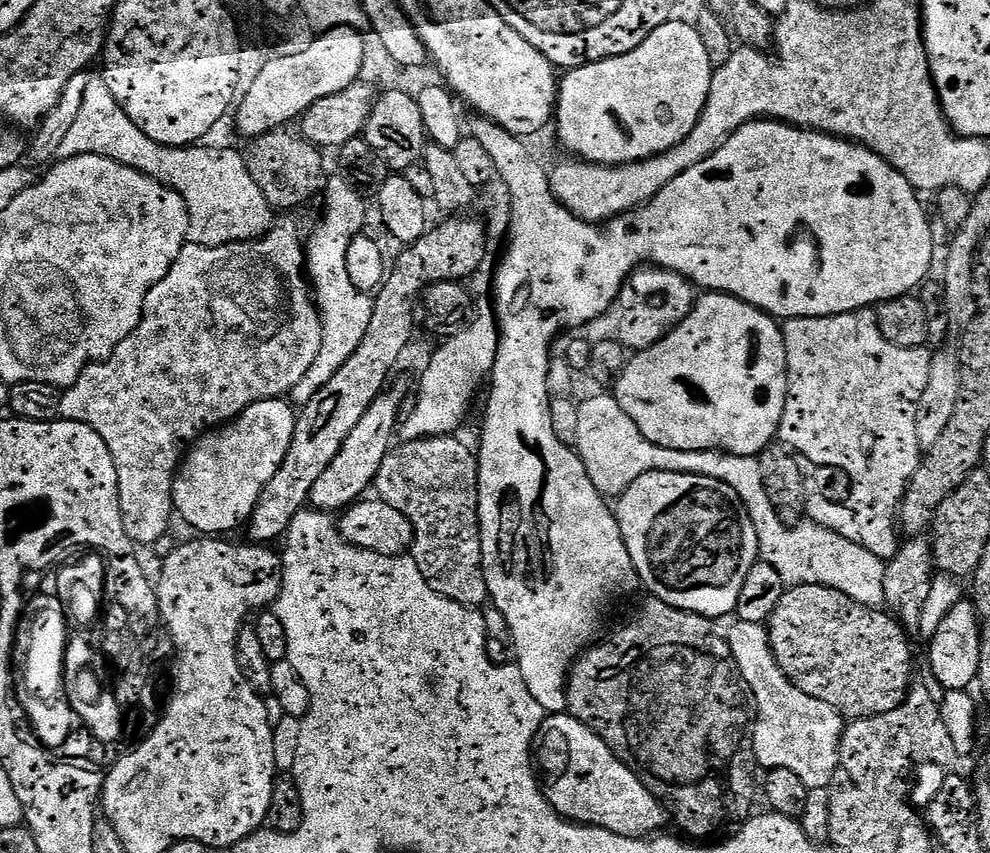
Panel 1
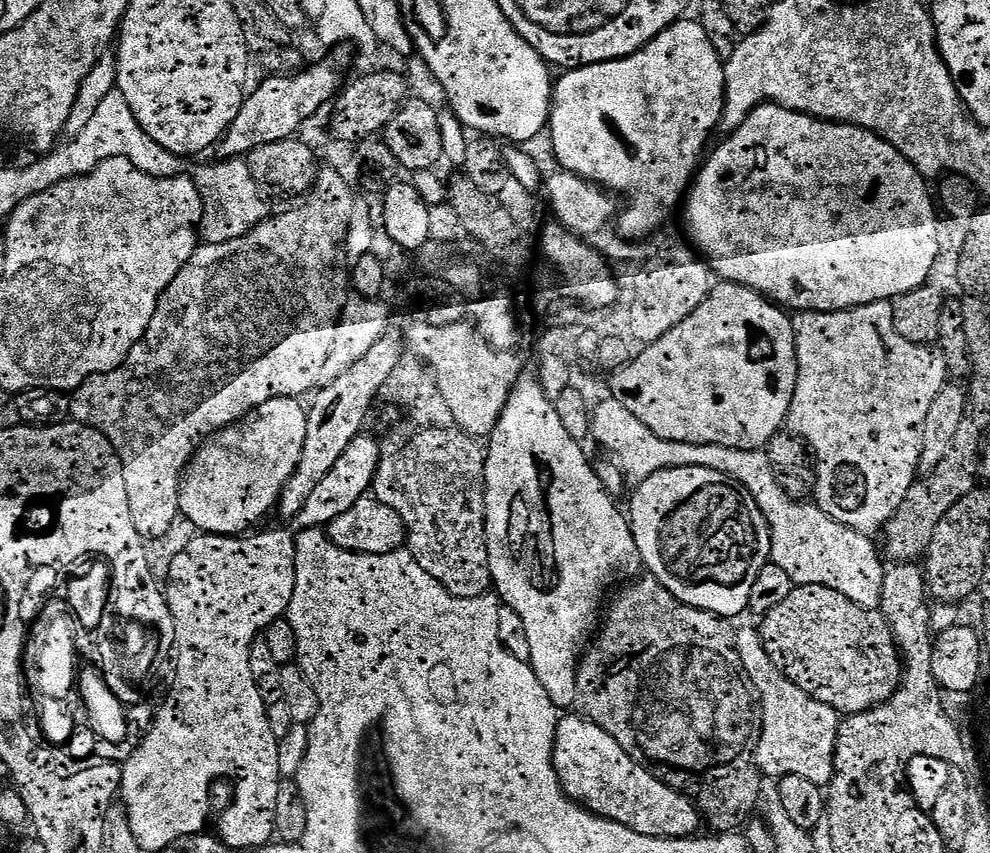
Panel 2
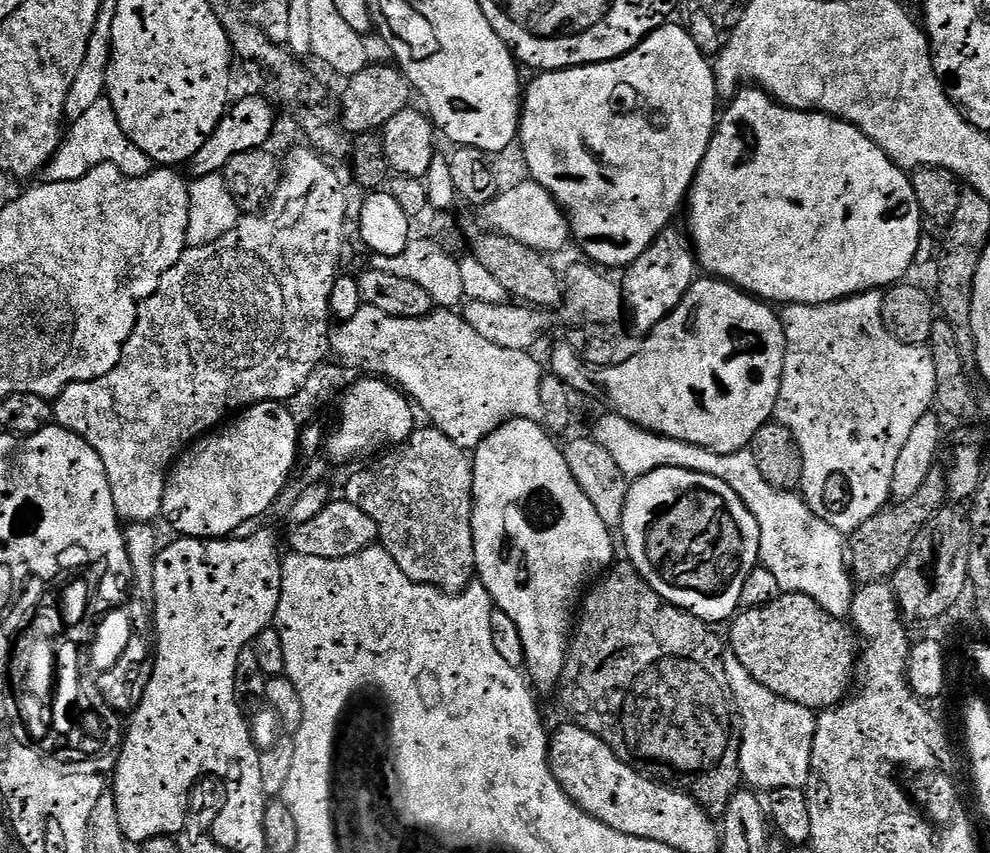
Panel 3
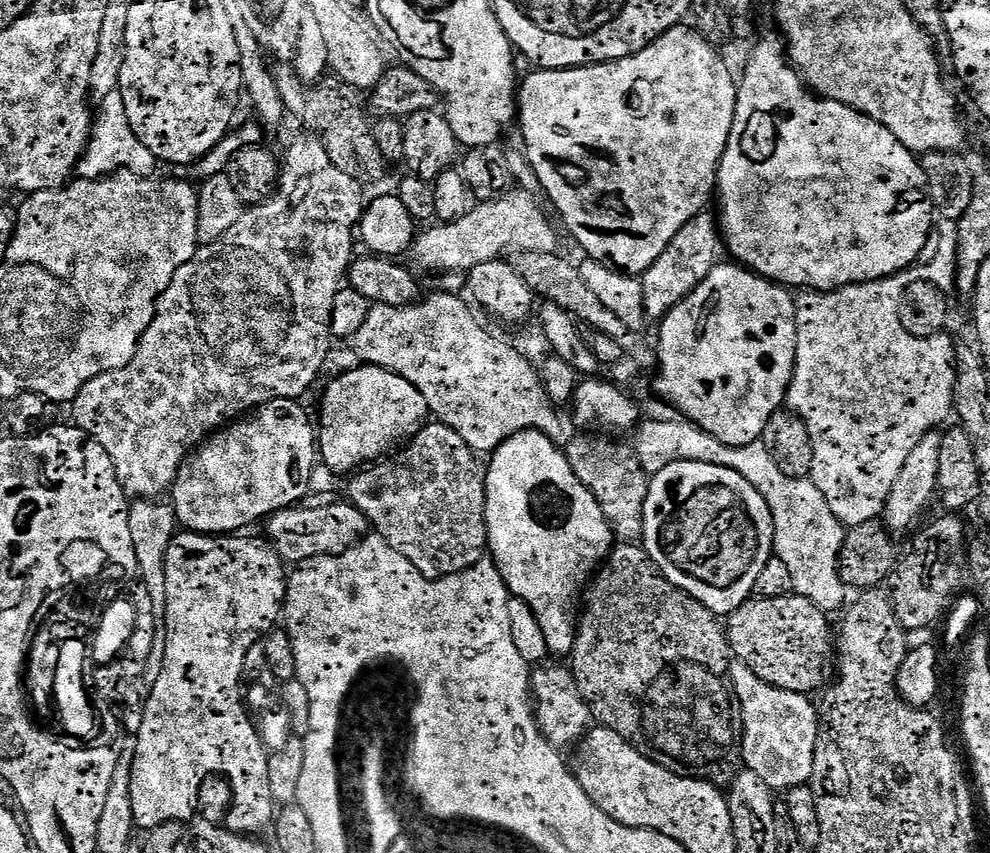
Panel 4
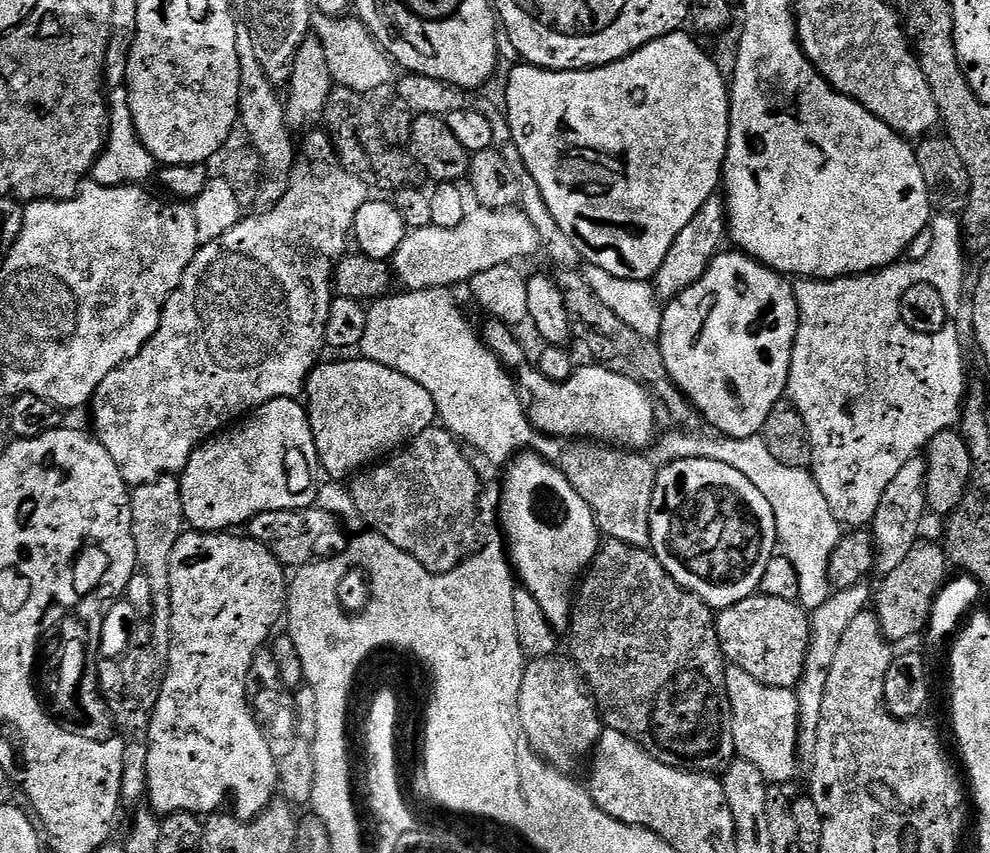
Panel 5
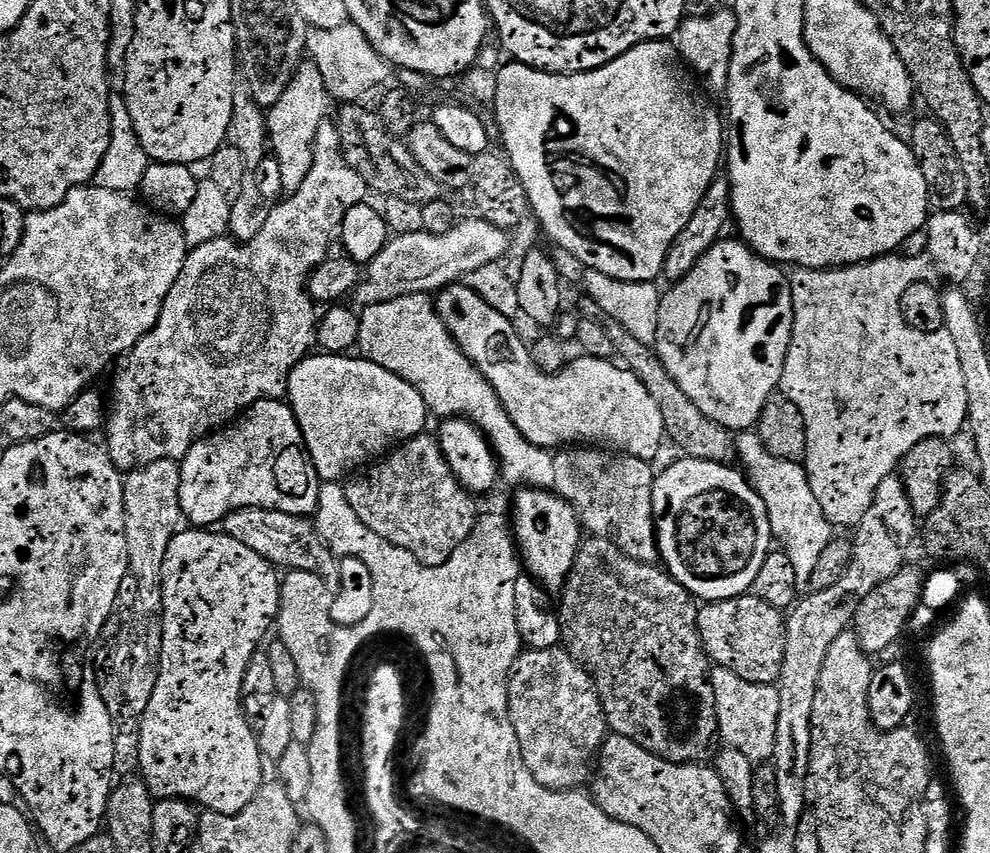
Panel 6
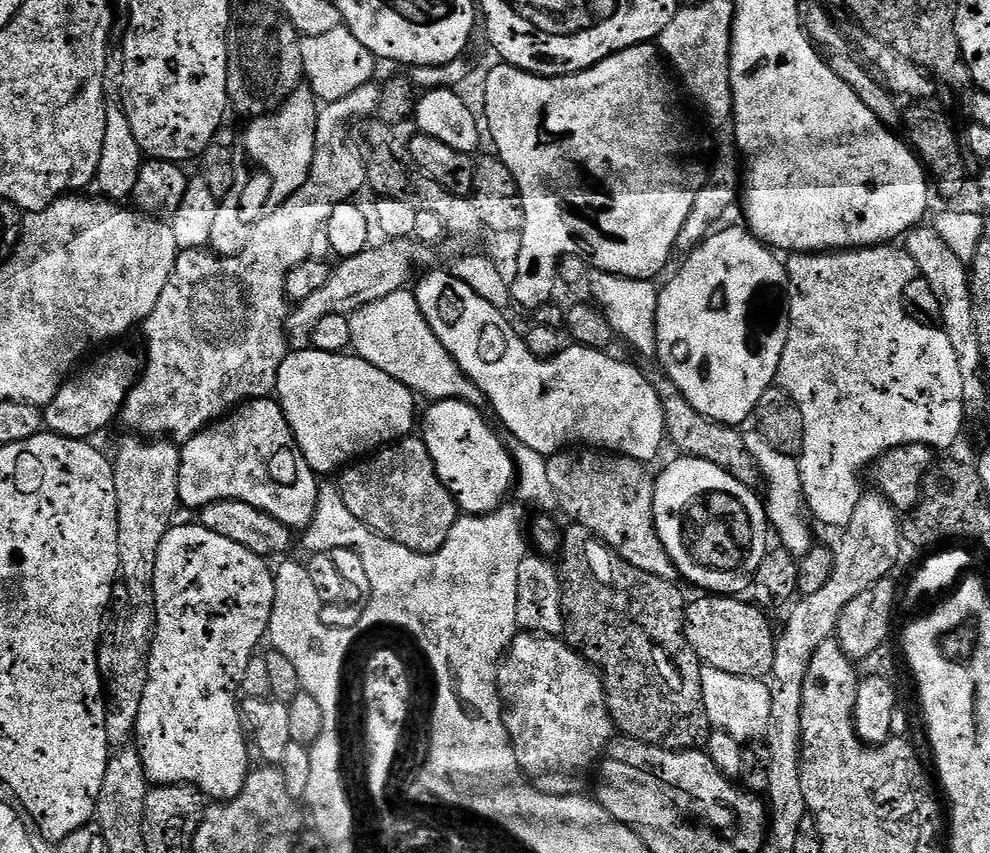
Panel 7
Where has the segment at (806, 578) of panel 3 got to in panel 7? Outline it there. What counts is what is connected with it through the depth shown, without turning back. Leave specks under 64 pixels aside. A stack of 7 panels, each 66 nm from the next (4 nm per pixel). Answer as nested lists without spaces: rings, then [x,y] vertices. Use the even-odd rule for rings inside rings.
[[[757,428],[747,429],[743,435],[748,452],[754,458],[764,479],[764,505],[768,514],[769,525],[780,535],[781,547],[787,549],[793,556],[803,558],[814,547],[812,532],[804,520],[804,487],[801,484],[799,461],[792,456],[782,454],[770,446]]]

